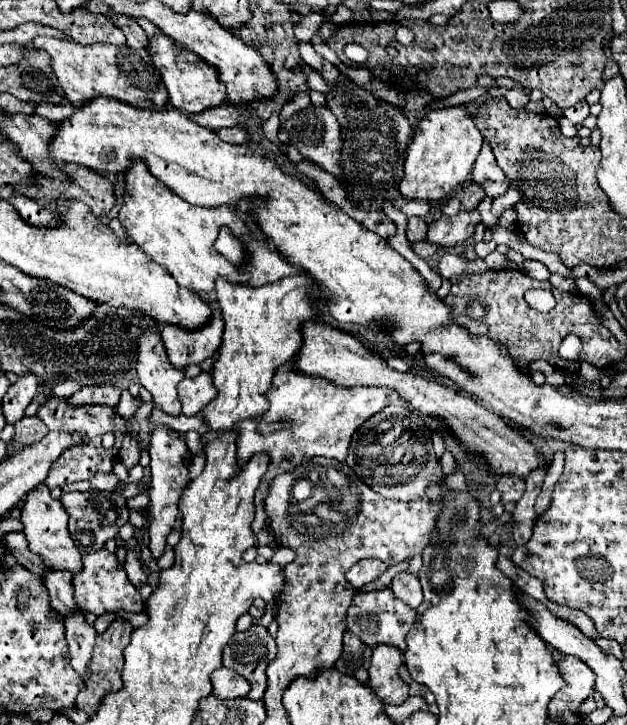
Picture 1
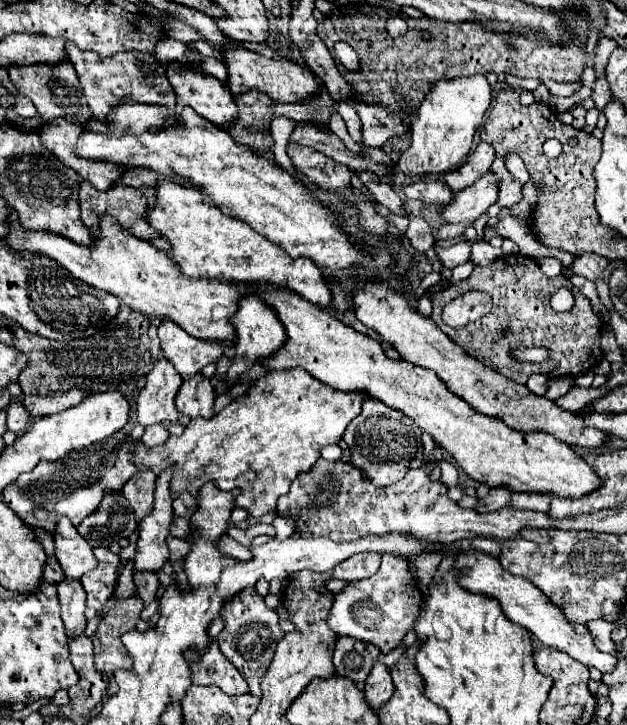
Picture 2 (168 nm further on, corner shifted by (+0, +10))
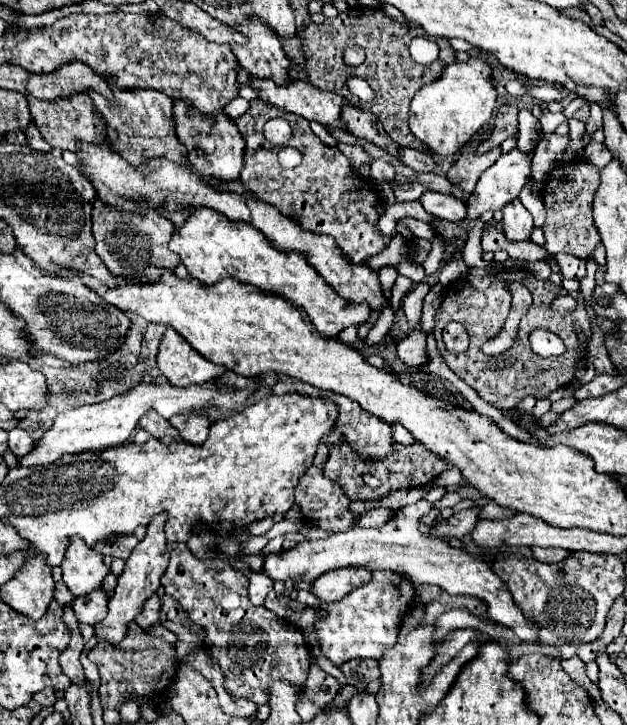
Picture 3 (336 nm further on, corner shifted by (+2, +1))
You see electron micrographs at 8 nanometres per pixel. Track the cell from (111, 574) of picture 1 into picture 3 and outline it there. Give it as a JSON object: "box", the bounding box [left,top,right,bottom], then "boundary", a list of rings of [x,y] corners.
{"box":[72,587,108,625],"boundary":[[[98,587],[98,589],[90,591],[88,595],[76,597],[72,607],[74,607],[74,613],[80,623],[96,625],[108,613],[108,593],[104,591],[104,587]]]}

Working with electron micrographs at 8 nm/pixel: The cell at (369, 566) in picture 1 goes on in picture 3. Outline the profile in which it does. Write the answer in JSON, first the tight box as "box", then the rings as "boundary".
{"box":[312,569,372,601],"boundary":[[[334,569],[330,573],[324,573],[312,583],[312,593],[322,601],[340,601],[346,593],[354,591],[358,585],[366,585],[370,581],[372,573],[366,569]]]}

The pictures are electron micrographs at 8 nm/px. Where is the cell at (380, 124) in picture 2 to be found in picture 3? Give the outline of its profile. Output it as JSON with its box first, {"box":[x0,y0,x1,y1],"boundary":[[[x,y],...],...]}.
{"box":[400,147,436,173],"boundary":[[[400,147],[400,161],[404,161],[410,169],[414,169],[416,173],[430,173],[434,171],[436,163],[434,159],[430,157],[430,153],[424,153],[424,151],[416,151],[412,147]]]}

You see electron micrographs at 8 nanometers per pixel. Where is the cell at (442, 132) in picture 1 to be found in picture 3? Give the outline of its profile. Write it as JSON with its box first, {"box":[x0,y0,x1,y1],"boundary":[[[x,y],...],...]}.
{"box":[410,59,496,157],"boundary":[[[484,59],[454,61],[442,77],[430,85],[424,85],[410,103],[410,129],[428,147],[434,157],[452,157],[460,147],[478,133],[492,117],[496,105],[496,91],[490,85],[492,67]]]}

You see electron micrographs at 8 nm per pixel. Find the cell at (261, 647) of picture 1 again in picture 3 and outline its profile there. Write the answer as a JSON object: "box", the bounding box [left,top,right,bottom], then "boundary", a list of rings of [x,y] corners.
{"box":[162,543,310,705],"boundary":[[[168,543],[170,559],[168,569],[162,577],[165,594],[174,597],[182,609],[190,613],[190,619],[198,623],[206,631],[206,647],[210,649],[210,655],[218,661],[222,667],[226,681],[224,687],[234,697],[244,697],[254,701],[256,705],[268,703],[268,685],[278,679],[288,679],[296,685],[304,685],[308,677],[310,667],[310,649],[308,641],[302,631],[298,631],[294,625],[290,625],[288,619],[280,619],[276,613],[272,613],[266,607],[256,607],[248,599],[248,581],[246,577],[236,571],[230,563],[222,559],[198,559],[186,543]]]}

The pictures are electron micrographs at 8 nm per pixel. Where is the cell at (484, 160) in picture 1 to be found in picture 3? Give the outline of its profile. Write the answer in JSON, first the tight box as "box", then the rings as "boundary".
{"box":[502,199,532,241],"boundary":[[[514,199],[510,201],[510,205],[506,205],[502,209],[504,213],[504,235],[506,239],[510,241],[528,241],[530,239],[530,233],[532,233],[532,217],[528,213],[528,209],[522,205],[520,199]]]}

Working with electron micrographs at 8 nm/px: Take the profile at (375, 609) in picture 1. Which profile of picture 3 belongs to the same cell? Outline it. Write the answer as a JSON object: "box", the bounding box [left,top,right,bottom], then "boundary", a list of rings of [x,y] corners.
{"box":[314,571,414,665],"boundary":[[[376,571],[372,573],[372,581],[362,585],[360,589],[354,589],[344,599],[336,603],[320,603],[326,615],[322,615],[314,623],[314,633],[320,641],[322,653],[334,663],[342,665],[350,659],[368,657],[368,659],[382,659],[382,653],[394,645],[400,633],[400,623],[414,601],[414,585],[390,571]]]}

